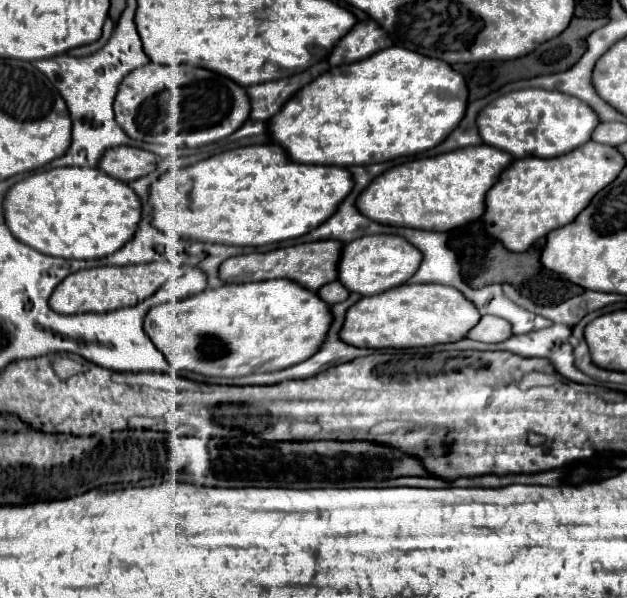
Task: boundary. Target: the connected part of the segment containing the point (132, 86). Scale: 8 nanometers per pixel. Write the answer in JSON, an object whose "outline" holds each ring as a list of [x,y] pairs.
{"outline":[[[149,62],[123,78],[113,110],[117,124],[133,140],[177,148],[199,148],[217,142],[243,126],[251,106],[245,88],[229,78],[187,64],[161,66]]]}

